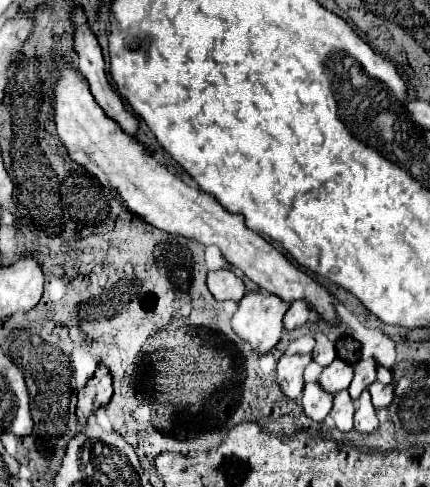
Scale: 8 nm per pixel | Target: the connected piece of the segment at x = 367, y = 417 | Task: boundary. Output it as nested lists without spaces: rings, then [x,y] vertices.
[[[365,391],[365,393],[361,393],[359,403],[357,403],[357,411],[355,411],[355,431],[367,435],[367,433],[373,433],[377,427],[379,427],[379,421],[377,421],[375,409],[371,405],[371,397]]]

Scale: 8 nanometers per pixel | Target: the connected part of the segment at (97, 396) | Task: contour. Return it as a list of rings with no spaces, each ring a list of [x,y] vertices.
[[[99,365],[95,375],[87,381],[85,389],[79,391],[77,403],[77,419],[81,425],[87,425],[87,417],[95,413],[99,407],[105,407],[113,395],[111,375],[105,365]]]

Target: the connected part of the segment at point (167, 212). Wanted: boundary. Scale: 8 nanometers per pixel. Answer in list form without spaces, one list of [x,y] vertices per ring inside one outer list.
[[[73,65],[63,67],[61,79],[55,89],[55,127],[59,139],[65,143],[73,161],[83,165],[93,173],[103,187],[117,191],[117,199],[137,217],[149,225],[195,239],[203,245],[217,245],[223,257],[239,267],[253,283],[261,289],[281,297],[291,303],[297,299],[307,301],[307,305],[327,323],[341,323],[331,293],[313,277],[307,277],[299,267],[295,267],[283,253],[279,253],[271,243],[267,243],[259,233],[245,229],[245,219],[225,211],[209,193],[191,189],[177,175],[173,175],[165,163],[155,155],[145,151],[133,137],[125,135],[117,123],[113,123],[105,111],[95,103],[89,93],[87,83]]]

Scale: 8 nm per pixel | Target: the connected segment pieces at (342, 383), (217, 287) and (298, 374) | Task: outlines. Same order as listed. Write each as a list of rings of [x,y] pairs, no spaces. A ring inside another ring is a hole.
[[[335,359],[329,367],[323,369],[323,373],[319,375],[317,383],[321,385],[323,391],[335,395],[335,393],[339,393],[339,391],[343,391],[343,389],[349,387],[351,377],[353,377],[351,365],[345,363],[345,361],[341,361],[341,359]]]
[[[229,269],[209,273],[207,275],[207,287],[217,301],[227,301],[227,299],[241,301],[241,297],[245,295],[243,281]]]
[[[283,355],[277,365],[277,383],[289,399],[299,399],[305,387],[305,367],[311,363],[311,355]]]

